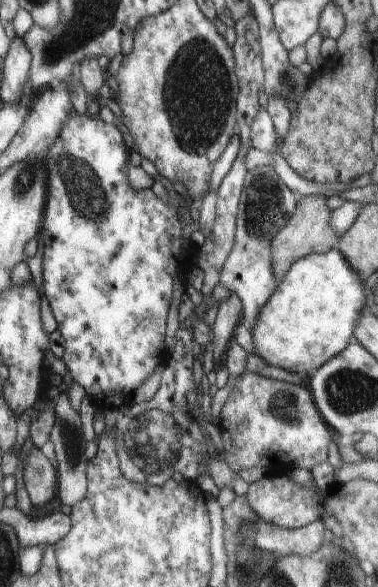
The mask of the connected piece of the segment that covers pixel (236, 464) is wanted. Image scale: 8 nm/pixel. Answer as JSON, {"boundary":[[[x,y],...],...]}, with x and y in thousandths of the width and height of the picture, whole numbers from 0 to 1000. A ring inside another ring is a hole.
{"boundary":[[[640,634],[624,644],[598,688],[582,698],[577,729],[582,729],[582,756],[593,767],[593,784],[624,807],[635,801],[720,794],[730,784],[741,784],[741,773],[757,773],[767,787],[767,801],[783,801],[783,797],[825,801],[831,794],[868,787],[868,756],[878,753],[878,743],[884,743],[878,729],[852,716],[825,671],[804,658],[778,658],[746,647],[698,644],[667,634]]]}

